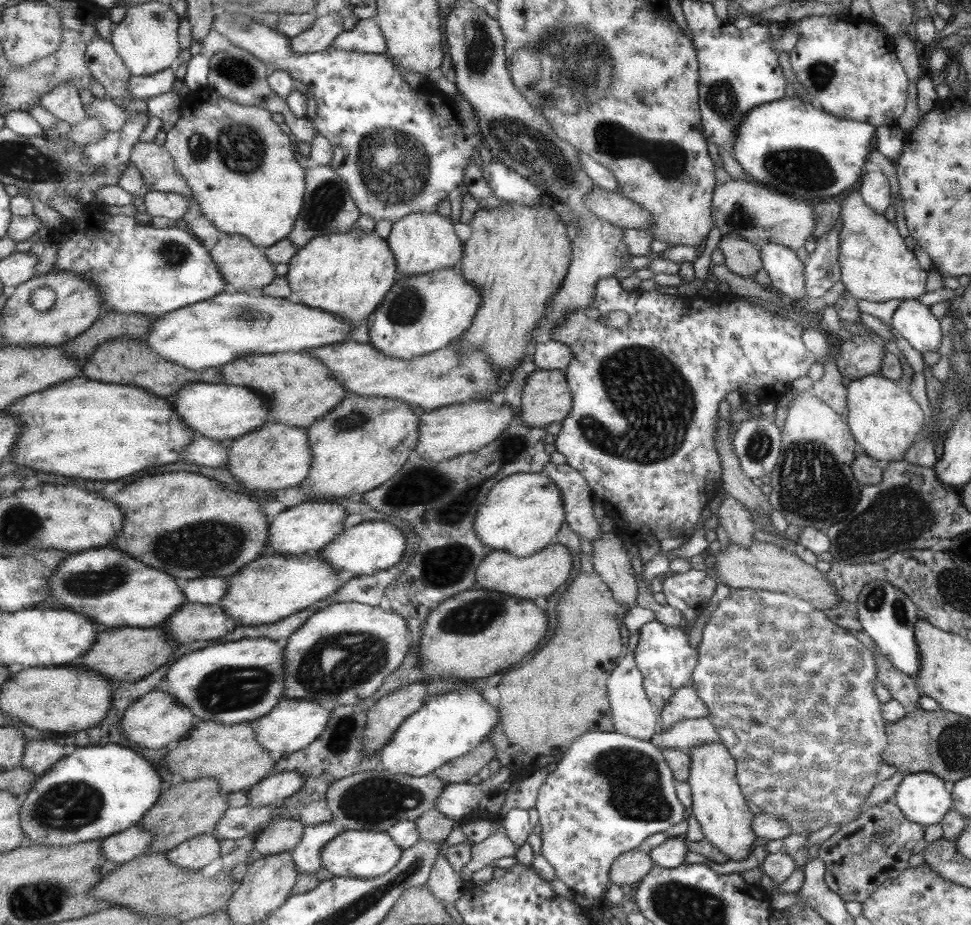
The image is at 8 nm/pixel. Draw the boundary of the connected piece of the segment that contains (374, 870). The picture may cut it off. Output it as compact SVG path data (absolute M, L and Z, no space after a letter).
M341 830L321 848L321 866L333 877L371 879L391 871L402 856L402 849L386 832Z

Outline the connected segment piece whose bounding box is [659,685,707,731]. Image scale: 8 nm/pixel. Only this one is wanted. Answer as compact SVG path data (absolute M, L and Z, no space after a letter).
M681 686L667 700L659 713L659 731L669 728L683 719L707 716L707 707L693 689L693 686Z

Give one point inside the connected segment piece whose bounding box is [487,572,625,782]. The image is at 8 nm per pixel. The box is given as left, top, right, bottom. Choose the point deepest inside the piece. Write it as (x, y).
(544, 705)

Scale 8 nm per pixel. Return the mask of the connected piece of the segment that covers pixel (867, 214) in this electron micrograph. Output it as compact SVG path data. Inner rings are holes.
M852 192L841 200L839 212L838 238L839 254L837 260L840 266L839 284L843 293L854 297L856 300L867 300L867 302L883 302L885 300L903 300L905 298L916 299L925 291L925 278L928 271L923 270L917 263L917 257L913 251L905 247L903 238L897 233L893 222L889 222L883 215L873 212L859 192Z

